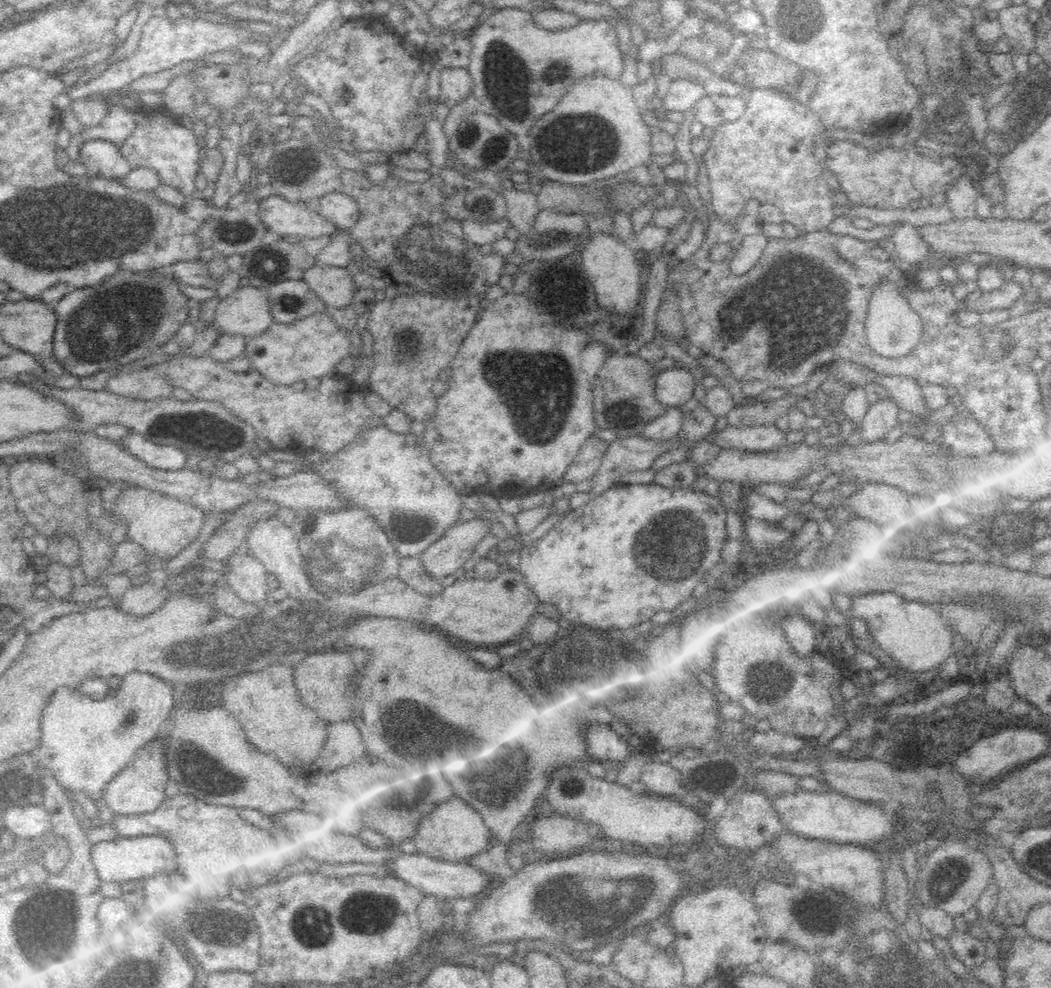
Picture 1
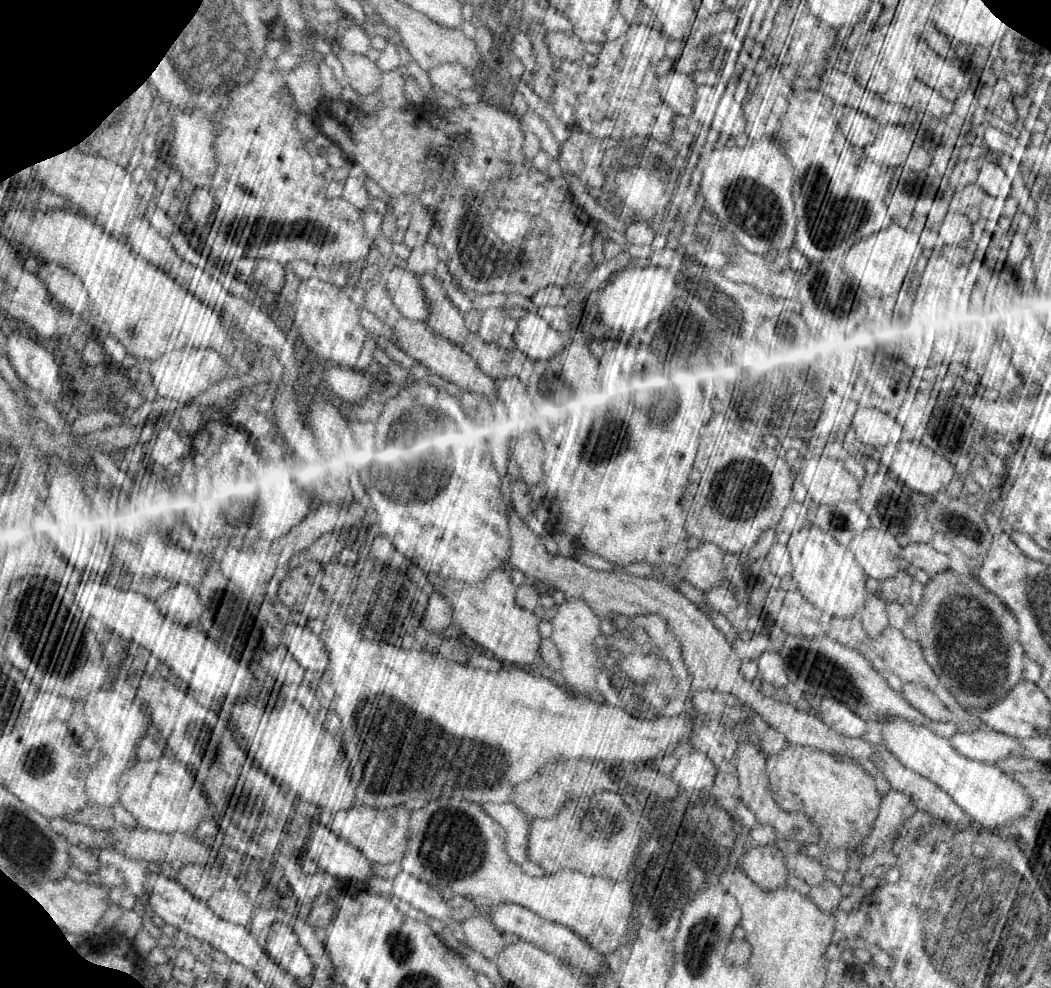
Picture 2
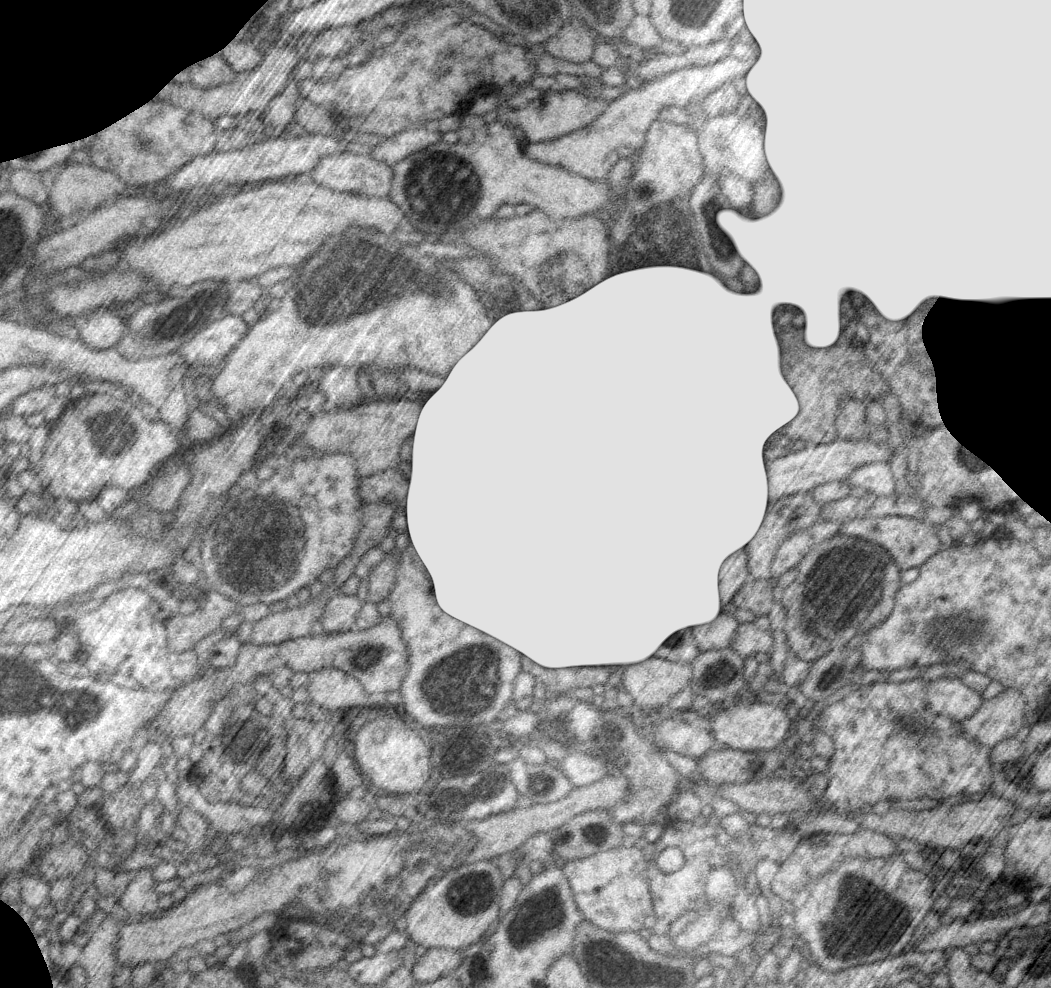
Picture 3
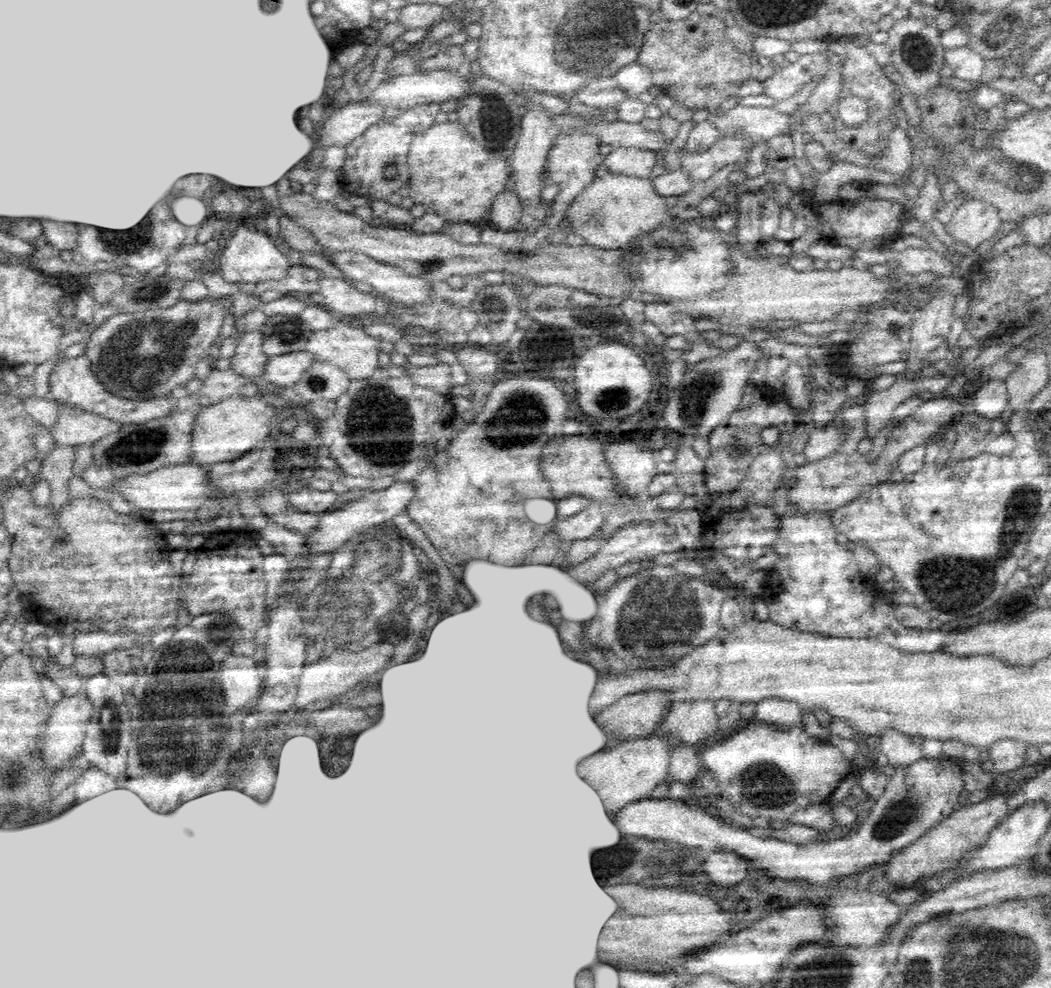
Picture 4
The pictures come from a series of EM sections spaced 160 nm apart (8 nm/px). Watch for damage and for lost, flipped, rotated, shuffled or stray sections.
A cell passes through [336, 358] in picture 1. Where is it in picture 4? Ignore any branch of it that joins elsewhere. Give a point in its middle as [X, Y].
[224, 431]

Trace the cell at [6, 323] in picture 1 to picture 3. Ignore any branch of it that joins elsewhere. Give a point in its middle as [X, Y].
[911, 542]

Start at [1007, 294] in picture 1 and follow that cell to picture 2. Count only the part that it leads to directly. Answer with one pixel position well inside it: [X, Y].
[362, 74]

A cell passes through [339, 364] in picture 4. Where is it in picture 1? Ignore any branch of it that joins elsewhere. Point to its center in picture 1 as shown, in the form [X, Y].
[333, 286]

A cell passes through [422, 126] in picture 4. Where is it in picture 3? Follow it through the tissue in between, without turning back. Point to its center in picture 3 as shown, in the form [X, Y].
[702, 848]

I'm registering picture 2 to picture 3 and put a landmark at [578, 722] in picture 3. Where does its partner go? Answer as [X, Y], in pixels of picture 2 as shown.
[761, 408]

